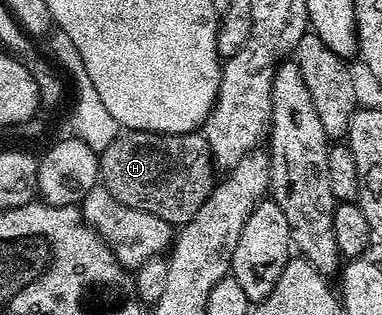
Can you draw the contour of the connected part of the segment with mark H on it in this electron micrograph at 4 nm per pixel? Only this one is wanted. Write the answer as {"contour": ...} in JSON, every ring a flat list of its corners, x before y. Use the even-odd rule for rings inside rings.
{"contour":[[124,129,99,154,99,180,103,187,121,204,129,208,137,208,141,212,149,212,153,216,161,216,172,228,178,228,193,220,211,195,217,183,217,167,211,160,211,149,207,137,202,132,190,134,159,134,156,130]]}

